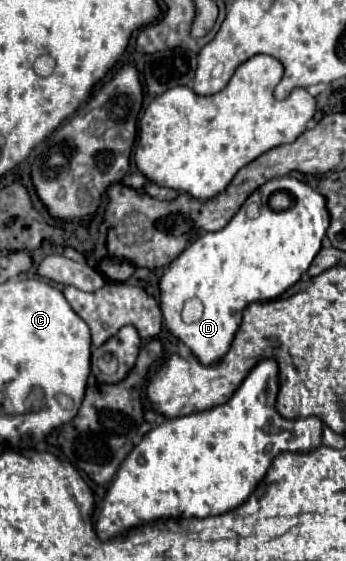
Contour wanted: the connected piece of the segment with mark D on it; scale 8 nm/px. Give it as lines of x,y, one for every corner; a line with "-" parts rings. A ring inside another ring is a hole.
275,177
259,187
251,201
257,201
257,197
263,205
255,219
245,215
247,205
243,205
223,229
195,239
167,267
159,281
158,302
165,327
181,339
203,365
211,365
227,353
241,325
241,313
249,303
275,299
301,279
319,253
329,227
323,195
303,181
-
283,191
289,195
289,209
273,211
269,197

